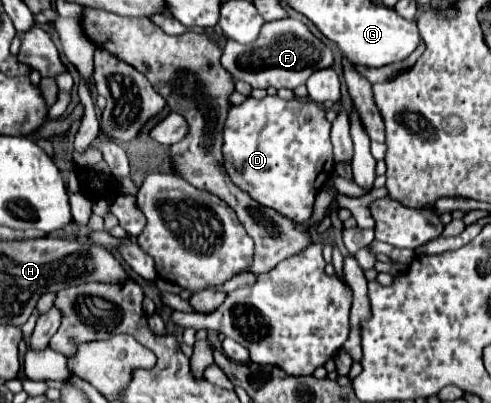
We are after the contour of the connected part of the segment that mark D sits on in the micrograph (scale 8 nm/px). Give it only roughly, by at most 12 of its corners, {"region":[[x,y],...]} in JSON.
{"region":[[252,99],[224,123],[224,167],[302,223],[332,177],[330,123],[306,99]]}

